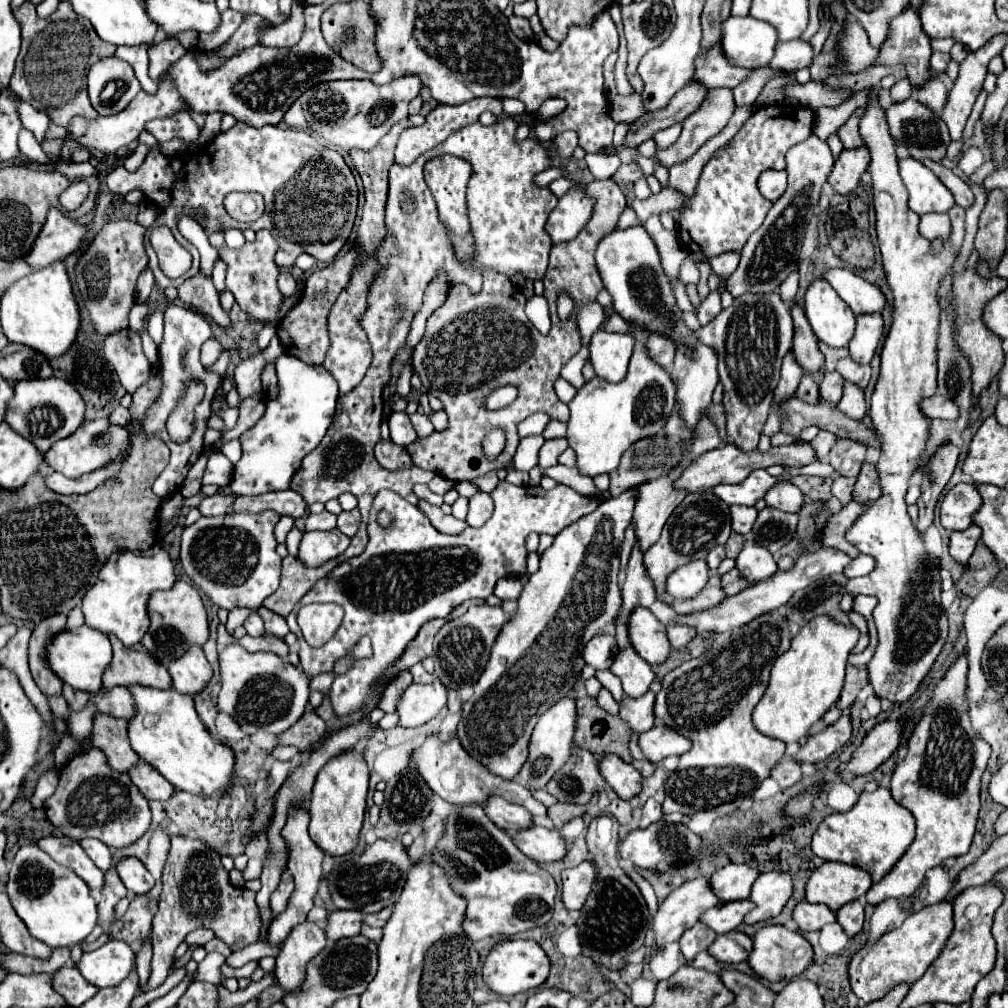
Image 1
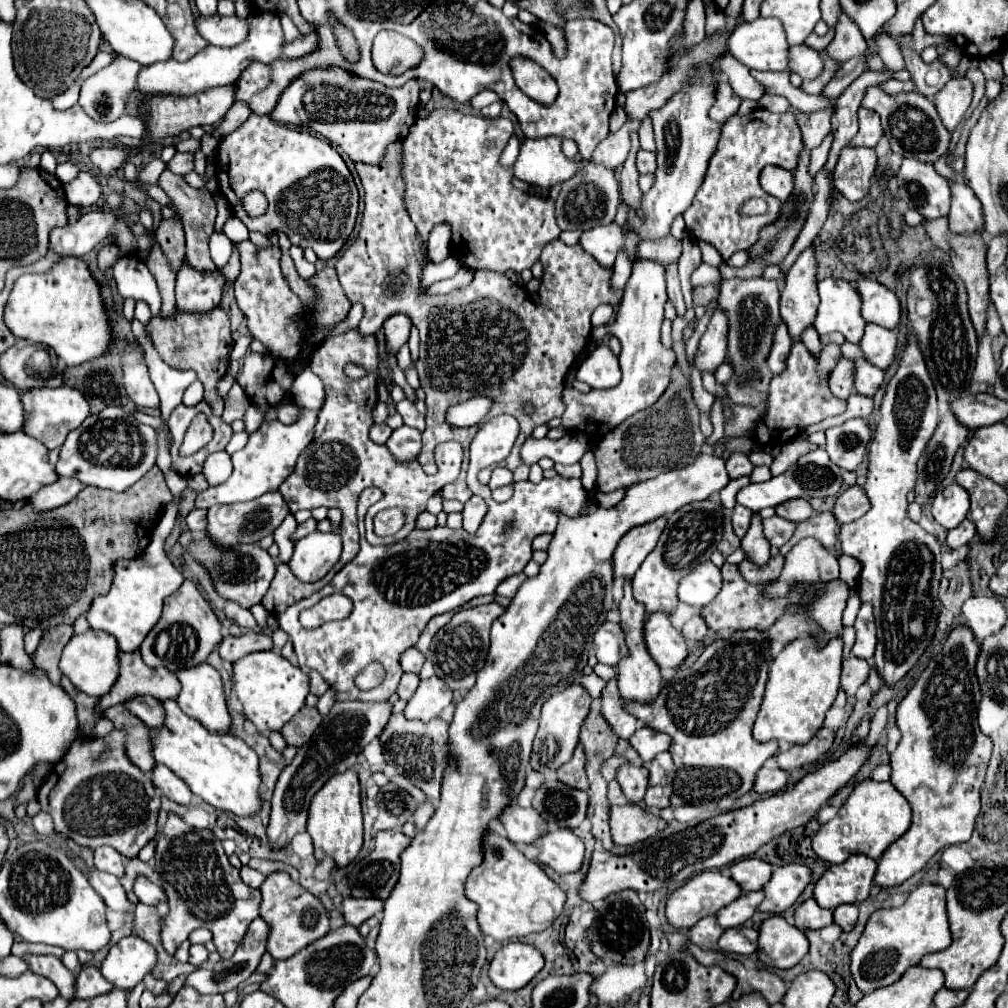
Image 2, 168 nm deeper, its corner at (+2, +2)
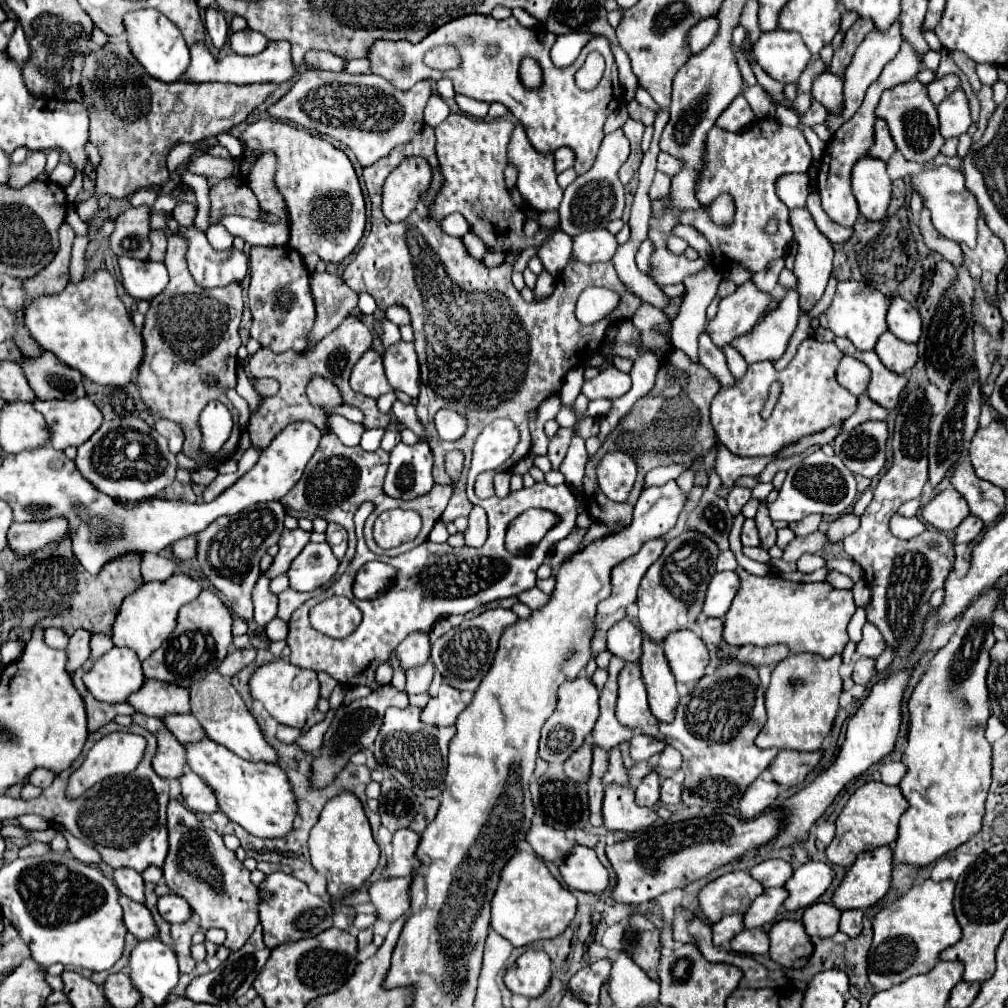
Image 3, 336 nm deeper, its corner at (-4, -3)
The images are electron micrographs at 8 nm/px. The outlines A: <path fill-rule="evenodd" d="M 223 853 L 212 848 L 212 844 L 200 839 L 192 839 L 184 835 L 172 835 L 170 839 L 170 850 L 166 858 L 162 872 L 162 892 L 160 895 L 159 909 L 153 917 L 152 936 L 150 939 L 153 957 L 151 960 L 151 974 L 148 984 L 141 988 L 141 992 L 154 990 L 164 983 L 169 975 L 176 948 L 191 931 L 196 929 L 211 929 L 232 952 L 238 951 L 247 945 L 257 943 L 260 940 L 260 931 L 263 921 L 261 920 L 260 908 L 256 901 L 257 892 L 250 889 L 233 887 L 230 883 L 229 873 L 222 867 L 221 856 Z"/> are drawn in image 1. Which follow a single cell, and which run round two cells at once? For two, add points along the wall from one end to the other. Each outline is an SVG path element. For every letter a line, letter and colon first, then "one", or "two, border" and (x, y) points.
A: one

